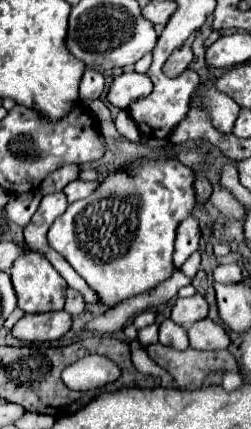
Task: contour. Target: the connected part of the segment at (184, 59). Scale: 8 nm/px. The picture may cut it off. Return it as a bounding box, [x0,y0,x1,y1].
[163,44,193,78]

